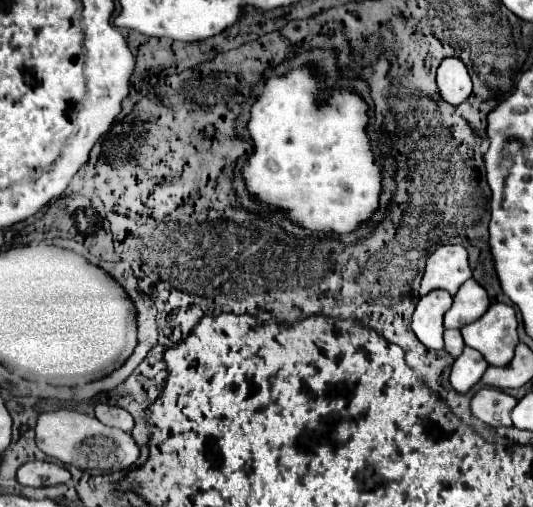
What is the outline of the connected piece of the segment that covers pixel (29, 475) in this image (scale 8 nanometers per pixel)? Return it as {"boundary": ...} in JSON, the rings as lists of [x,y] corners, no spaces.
{"boundary":[[[27,462],[17,470],[17,482],[23,486],[55,486],[55,484],[65,484],[69,482],[71,474],[53,462]]]}

